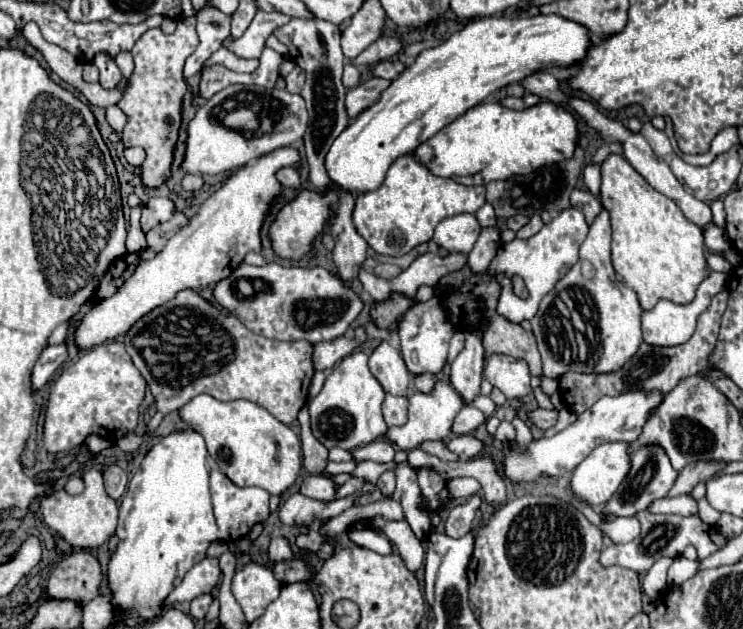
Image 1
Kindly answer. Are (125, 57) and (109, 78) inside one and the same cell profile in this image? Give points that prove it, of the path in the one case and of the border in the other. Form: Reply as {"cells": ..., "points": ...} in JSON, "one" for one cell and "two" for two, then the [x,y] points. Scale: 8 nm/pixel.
{"cells":"two","points":[[114,57],[114,60],[116,61],[118,68],[120,68],[120,70],[122,71],[124,79]]}

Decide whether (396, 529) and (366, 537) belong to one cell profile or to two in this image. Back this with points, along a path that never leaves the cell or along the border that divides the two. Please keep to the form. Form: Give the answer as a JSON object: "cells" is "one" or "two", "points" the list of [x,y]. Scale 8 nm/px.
{"cells":"two","points":[[369,527],[372,528],[372,530],[377,530],[378,532],[384,534],[384,536],[387,536],[390,539],[390,542],[394,545],[394,550]]}

